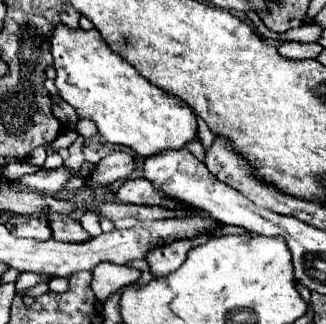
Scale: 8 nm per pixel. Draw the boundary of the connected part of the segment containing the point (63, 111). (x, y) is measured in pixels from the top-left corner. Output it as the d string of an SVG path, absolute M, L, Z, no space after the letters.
M52 95L52 113L56 115L56 119L60 121L60 123L64 123L68 129L72 129L72 131L76 131L78 133L78 121L80 121L80 115L76 113L76 109L72 107L72 105L68 105L66 101L62 101L60 97L56 97L56 95Z

